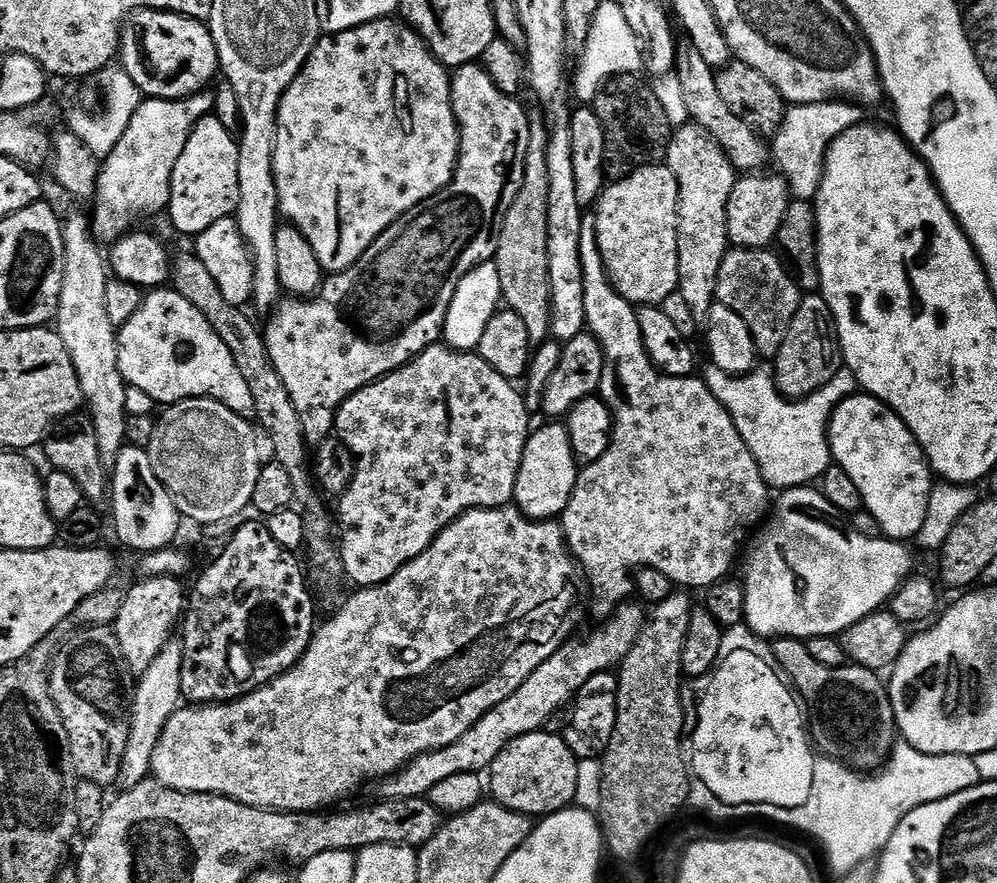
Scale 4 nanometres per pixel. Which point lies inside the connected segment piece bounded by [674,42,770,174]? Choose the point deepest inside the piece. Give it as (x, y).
(747, 150)

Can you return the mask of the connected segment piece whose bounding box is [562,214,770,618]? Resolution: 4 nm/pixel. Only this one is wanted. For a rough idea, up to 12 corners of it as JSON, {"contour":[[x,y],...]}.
{"contour":[[580,245],[612,441],[564,541],[607,618],[634,573],[731,573],[770,489],[703,379],[648,357]]}

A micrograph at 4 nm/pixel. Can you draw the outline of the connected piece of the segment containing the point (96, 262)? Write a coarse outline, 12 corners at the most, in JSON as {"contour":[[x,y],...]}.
{"contour":[[65,219],[54,321],[105,465],[126,447],[110,279],[89,221]]}

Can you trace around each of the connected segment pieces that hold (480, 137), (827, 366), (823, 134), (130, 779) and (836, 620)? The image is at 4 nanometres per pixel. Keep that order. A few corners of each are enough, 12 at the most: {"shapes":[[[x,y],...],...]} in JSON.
{"shapes":[[[451,73],[456,175],[264,344],[304,439],[441,339],[496,255],[529,113]],[[823,296],[801,299],[778,350],[790,400],[840,371],[840,335]],[[789,107],[772,156],[795,200],[813,201],[829,145],[863,109]],[[183,647],[139,673],[118,784],[149,779],[154,746],[182,704]],[[812,486],[744,560],[747,627],[839,637],[913,575]]]}

